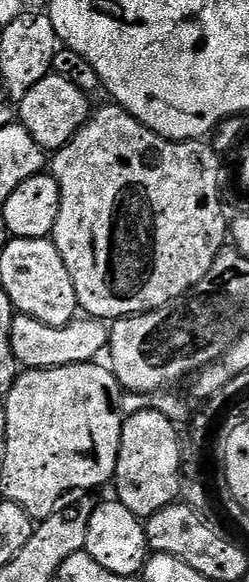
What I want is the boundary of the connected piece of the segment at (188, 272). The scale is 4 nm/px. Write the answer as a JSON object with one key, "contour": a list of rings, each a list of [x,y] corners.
{"contour":[[[109,103],[103,109],[95,108],[90,114],[86,126],[76,134],[62,149],[52,157],[54,169],[52,175],[60,187],[60,211],[54,224],[52,240],[60,251],[60,259],[64,259],[64,267],[68,267],[68,275],[72,275],[72,283],[76,287],[78,308],[83,314],[94,319],[117,319],[135,317],[138,313],[150,313],[154,309],[164,309],[177,297],[190,292],[212,267],[219,253],[223,252],[225,241],[228,241],[228,221],[222,214],[222,193],[218,190],[218,157],[214,149],[205,140],[169,141],[167,137],[154,133],[147,125],[142,125],[127,109],[117,103]]]}

